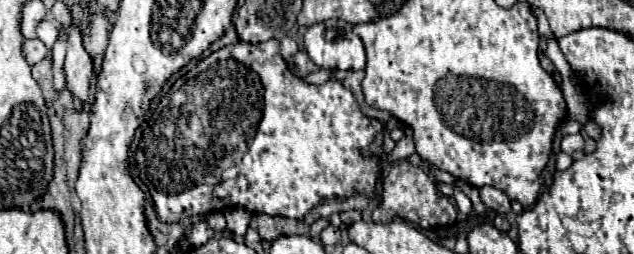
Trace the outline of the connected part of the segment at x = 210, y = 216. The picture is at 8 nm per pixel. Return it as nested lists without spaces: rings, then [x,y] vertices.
[[[208,213],[206,215],[206,222],[214,231],[225,231],[227,224],[226,219],[221,213]]]

